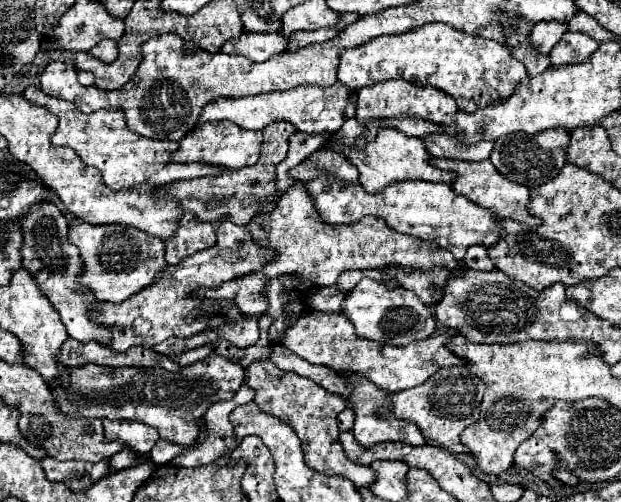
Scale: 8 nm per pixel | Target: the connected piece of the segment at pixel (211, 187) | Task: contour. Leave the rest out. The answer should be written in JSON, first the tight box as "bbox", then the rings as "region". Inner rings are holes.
{"bbox":[159,122,295,226],"region":[[[275,122],[263,130],[263,146],[261,146],[261,158],[255,166],[241,168],[241,170],[223,170],[219,176],[207,176],[207,178],[193,178],[193,180],[177,180],[171,184],[159,186],[159,194],[167,194],[167,198],[175,198],[179,206],[183,206],[185,212],[197,214],[203,222],[215,222],[221,218],[227,218],[239,226],[249,224],[253,216],[259,214],[261,202],[277,204],[279,190],[277,190],[277,174],[275,166],[287,156],[289,136],[295,132],[295,126],[287,126],[287,122]]]}

